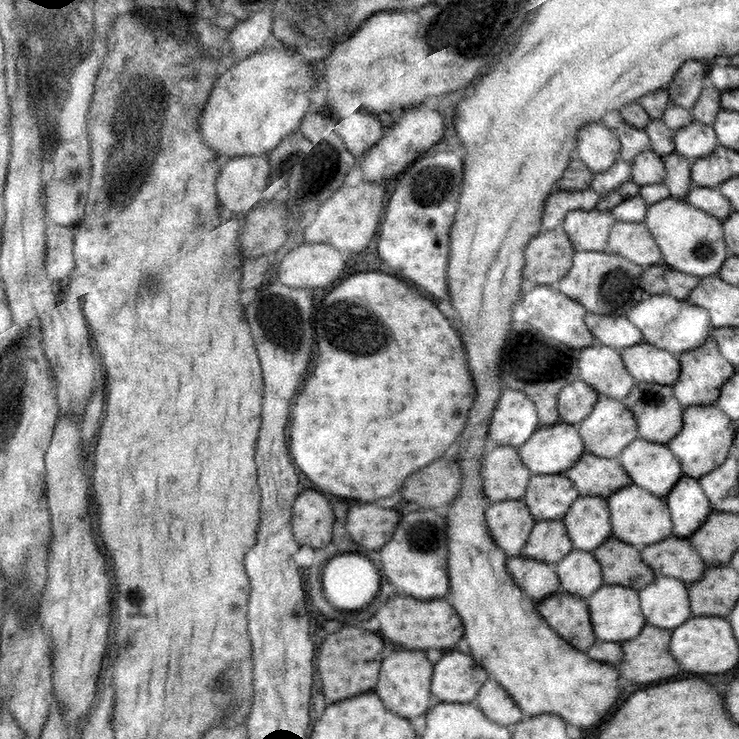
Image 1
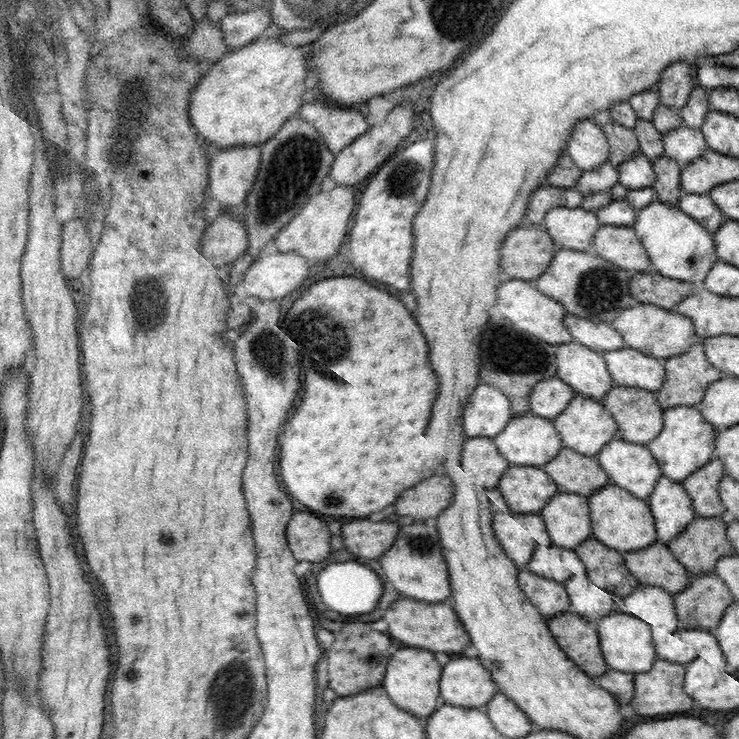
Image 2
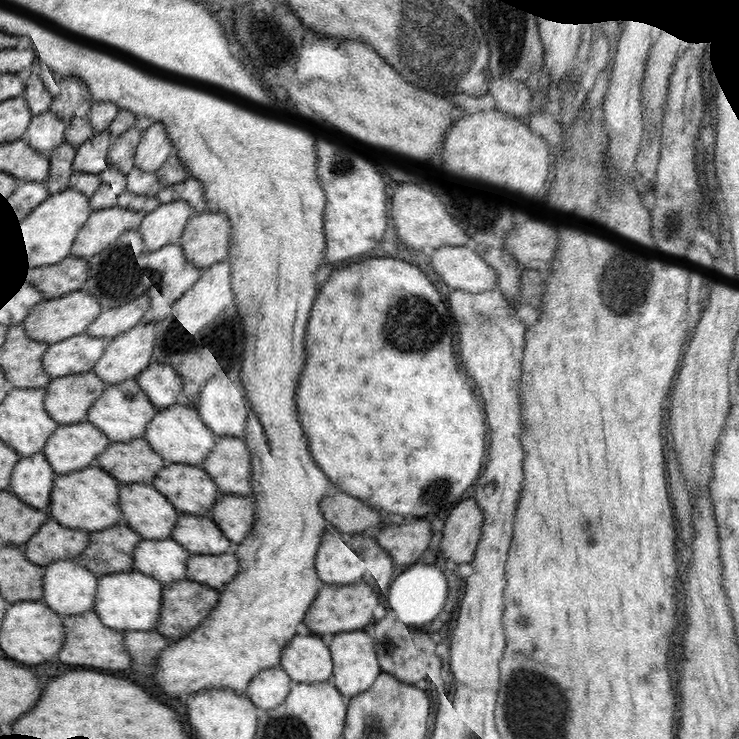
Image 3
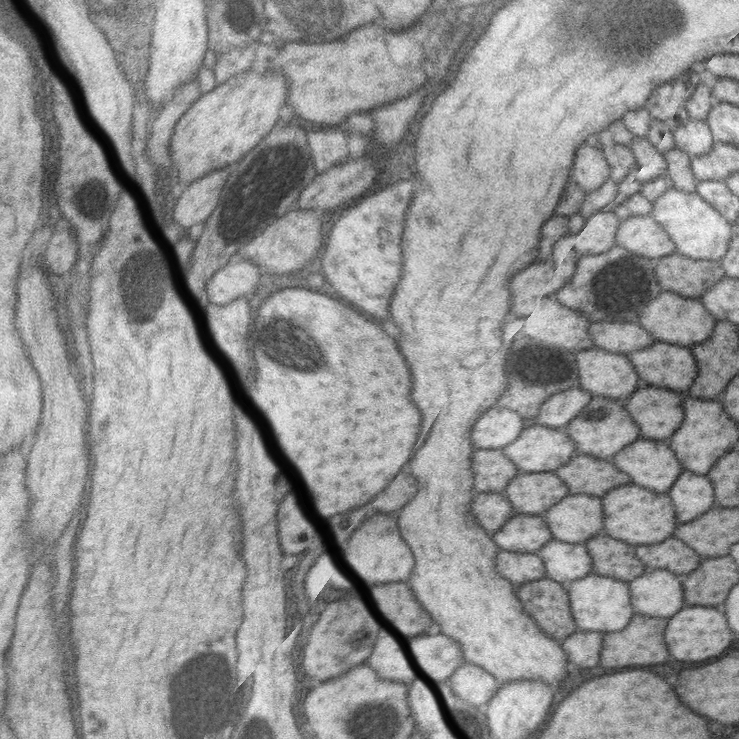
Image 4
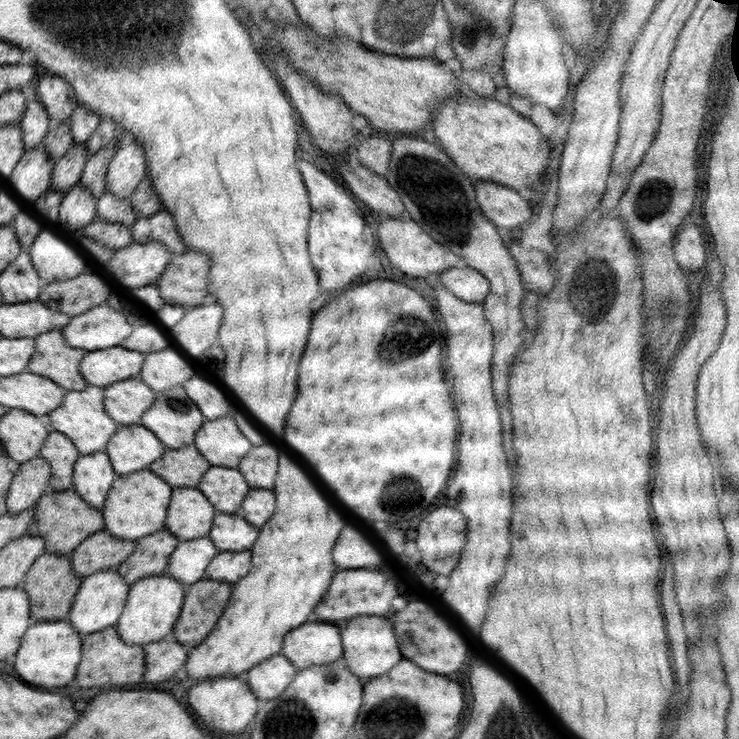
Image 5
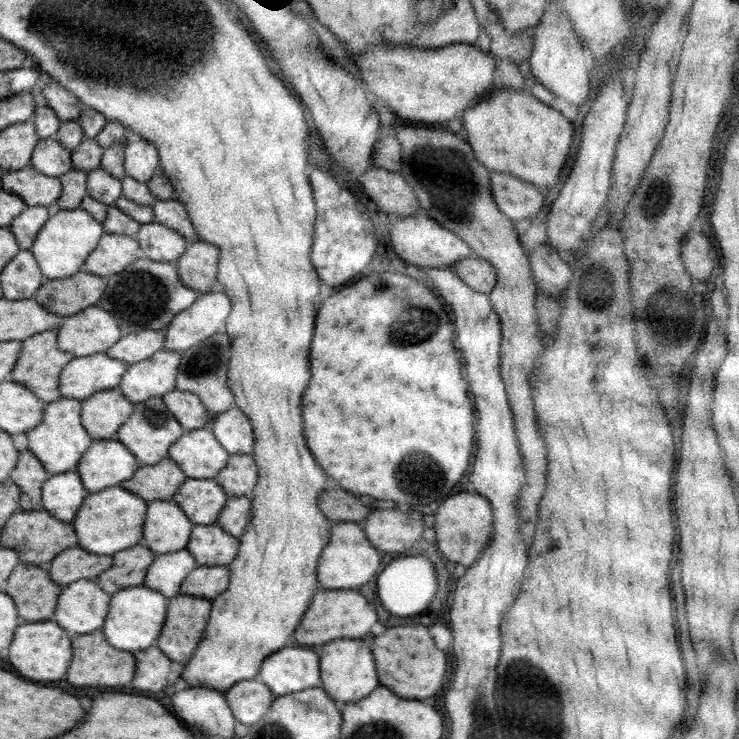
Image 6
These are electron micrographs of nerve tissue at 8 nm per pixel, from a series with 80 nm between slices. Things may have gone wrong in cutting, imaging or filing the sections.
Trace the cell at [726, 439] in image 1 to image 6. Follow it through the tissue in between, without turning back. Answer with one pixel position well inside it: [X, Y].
[60, 440]

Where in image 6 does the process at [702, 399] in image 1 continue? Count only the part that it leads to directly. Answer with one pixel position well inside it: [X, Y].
[40, 362]

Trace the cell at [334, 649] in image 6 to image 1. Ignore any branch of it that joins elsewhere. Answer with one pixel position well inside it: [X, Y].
[404, 686]

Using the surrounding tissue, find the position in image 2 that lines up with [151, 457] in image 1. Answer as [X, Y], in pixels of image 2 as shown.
[138, 483]

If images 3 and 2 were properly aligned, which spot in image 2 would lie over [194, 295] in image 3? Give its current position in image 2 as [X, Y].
[537, 302]

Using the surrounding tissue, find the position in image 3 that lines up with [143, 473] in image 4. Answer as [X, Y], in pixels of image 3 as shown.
[617, 449]

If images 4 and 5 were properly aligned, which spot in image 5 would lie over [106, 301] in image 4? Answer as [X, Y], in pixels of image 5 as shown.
[634, 298]

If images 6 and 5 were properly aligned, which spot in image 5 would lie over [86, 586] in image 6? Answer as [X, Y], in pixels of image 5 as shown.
[106, 576]

